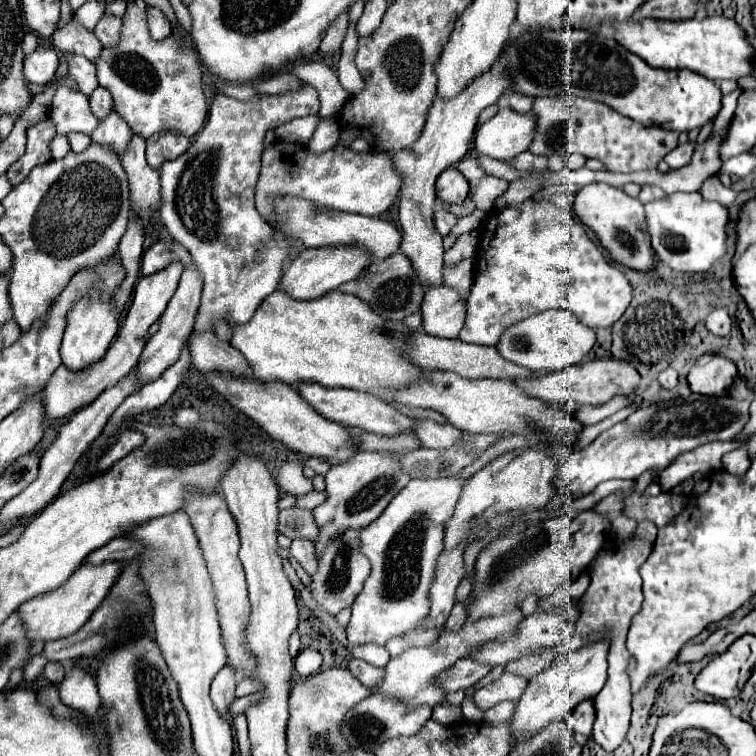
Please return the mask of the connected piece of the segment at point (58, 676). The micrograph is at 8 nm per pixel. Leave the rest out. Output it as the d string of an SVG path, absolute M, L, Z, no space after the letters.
M47 662L43 674L47 676L47 680L51 684L59 684L63 678L65 678L65 668L59 664L59 662Z

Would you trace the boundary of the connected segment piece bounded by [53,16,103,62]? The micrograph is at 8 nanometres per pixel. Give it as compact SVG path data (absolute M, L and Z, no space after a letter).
M75 16L69 18L69 22L59 28L53 34L53 46L59 48L61 52L75 52L75 54L83 54L85 58L89 58L91 62L95 62L99 58L101 52L101 44L97 40L97 36L89 30L85 30Z

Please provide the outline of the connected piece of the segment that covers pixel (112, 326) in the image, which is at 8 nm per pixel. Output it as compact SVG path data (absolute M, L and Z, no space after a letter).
M91 292L91 296L85 296L83 300L79 300L67 316L67 328L65 328L63 342L61 342L61 360L63 360L63 364L69 370L79 372L79 370L85 370L91 364L99 362L105 356L109 344L115 338L117 326L119 326L117 324L117 314L113 312L111 302L101 302L97 292Z

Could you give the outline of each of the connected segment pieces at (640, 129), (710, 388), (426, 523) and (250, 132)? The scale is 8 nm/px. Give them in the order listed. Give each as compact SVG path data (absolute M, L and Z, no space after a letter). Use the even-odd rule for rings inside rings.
M543 96L535 100L533 112L539 116L537 136L531 144L533 154L549 156L563 152L571 140L571 134L579 134L579 152L587 158L597 158L611 172L633 172L657 168L657 164L677 146L677 132L643 126L607 104L579 98L579 96Z
M715 354L707 364L689 372L689 386L697 394L725 394L737 378L735 362Z
M437 478L437 480L411 480L383 510L383 514L365 526L359 534L359 550L371 560L371 574L357 600L353 602L347 640L351 644L379 644L385 646L393 636L417 628L429 616L429 588L435 580L437 556L443 552L443 524L455 510L455 502L463 488L463 480Z
M303 86L299 92L291 94L279 94L279 96L261 96L259 100L239 102L235 98L229 98L225 94L217 94L207 124L201 132L193 136L191 146L175 160L169 160L161 166L161 208L159 218L169 230L169 234L175 238L175 242L183 244L195 266L199 268L203 276L203 296L201 306L195 320L195 332L213 330L215 320L225 320L229 326L245 324L253 318L259 304L277 290L279 278L283 274L285 262L287 262L287 242L275 240L273 230L263 220L263 216L255 210L255 184L259 178L261 168L261 146L265 132L269 128L277 128L293 118L299 116L313 116L319 114L319 98L317 90L313 86ZM259 248L263 250L263 262L253 264Z

